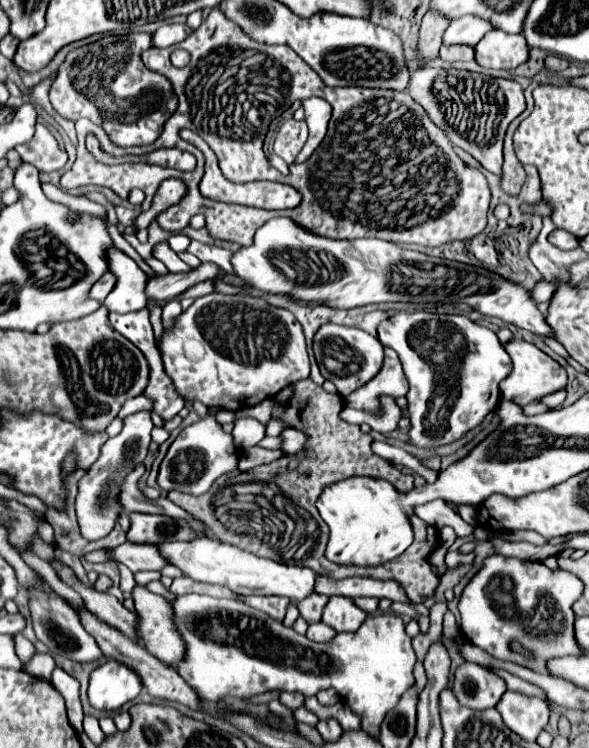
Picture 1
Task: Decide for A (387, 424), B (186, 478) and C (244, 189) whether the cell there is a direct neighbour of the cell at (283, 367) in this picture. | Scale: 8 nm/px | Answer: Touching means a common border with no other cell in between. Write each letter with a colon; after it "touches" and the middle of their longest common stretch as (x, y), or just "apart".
A: apart
B: touches (216, 407)
C: apart

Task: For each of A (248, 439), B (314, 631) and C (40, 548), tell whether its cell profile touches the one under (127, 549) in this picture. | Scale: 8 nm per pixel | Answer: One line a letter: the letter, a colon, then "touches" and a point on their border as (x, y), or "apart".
A: apart
B: apart
C: apart

